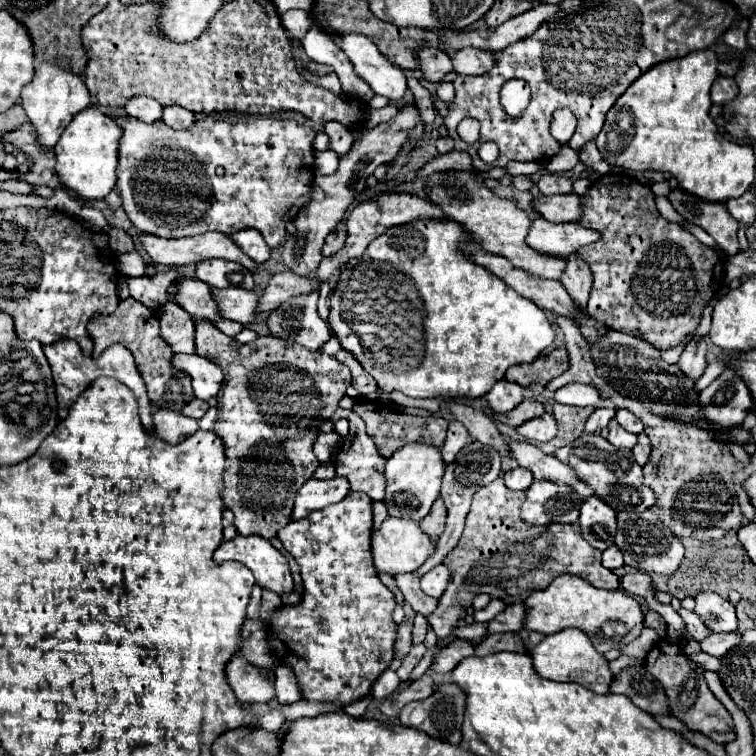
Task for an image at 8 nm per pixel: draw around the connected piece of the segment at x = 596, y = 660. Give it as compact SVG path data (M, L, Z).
M568 628L562 632L556 632L552 636L546 636L536 650L530 652L532 660L534 660L534 668L542 678L548 680L558 680L558 682L578 682L582 686L586 686L588 690L596 692L596 694L608 694L610 692L610 684L612 684L612 670L610 670L610 662L604 658L604 654L600 654L588 634L584 634L584 630L576 630L576 628Z

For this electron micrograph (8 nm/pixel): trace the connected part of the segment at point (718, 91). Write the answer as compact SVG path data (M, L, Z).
M720 76L720 78L714 82L714 86L712 86L712 102L714 102L714 104L726 104L726 102L730 102L736 94L738 94L738 86L736 86L734 78Z

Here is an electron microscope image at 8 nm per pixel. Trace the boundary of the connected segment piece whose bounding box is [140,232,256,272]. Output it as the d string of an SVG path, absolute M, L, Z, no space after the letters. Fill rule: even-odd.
M208 232L208 234L180 238L180 240L166 240L152 234L140 234L140 240L148 256L152 258L152 262L162 266L182 266L182 264L200 262L200 260L222 258L222 260L238 262L252 272L256 268L256 262L252 262L252 258L248 258L230 240L230 236L224 236L220 232Z

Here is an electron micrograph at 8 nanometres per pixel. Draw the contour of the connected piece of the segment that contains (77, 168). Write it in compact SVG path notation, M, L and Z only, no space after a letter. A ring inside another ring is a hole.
M94 106L80 110L74 114L72 122L62 132L58 144L54 146L56 154L56 172L60 174L60 182L74 190L84 200L100 200L110 194L116 184L116 168L118 168L118 146L122 138L122 128L116 120Z

